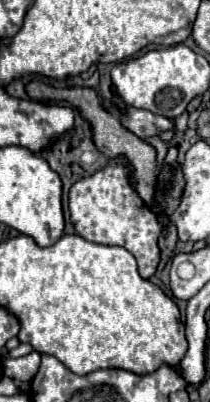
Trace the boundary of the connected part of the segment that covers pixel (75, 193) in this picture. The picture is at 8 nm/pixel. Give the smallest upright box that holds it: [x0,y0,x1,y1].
[69,159,161,279]

